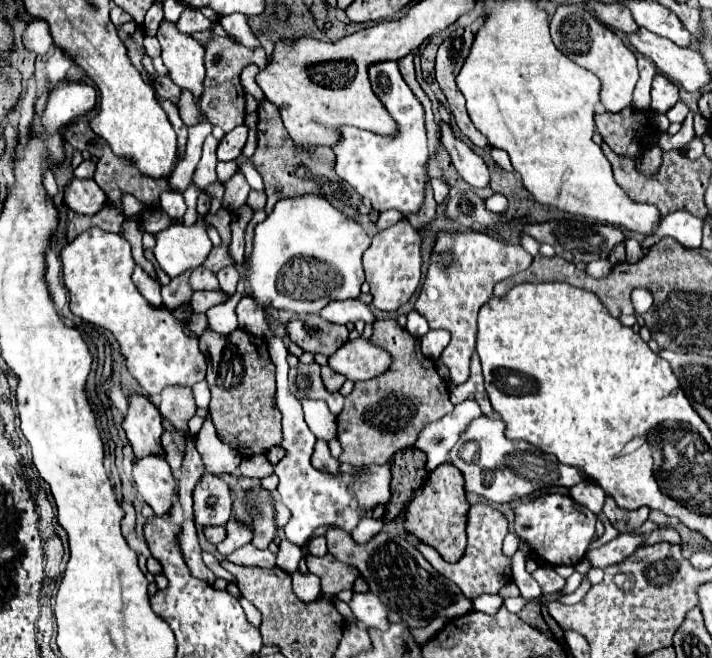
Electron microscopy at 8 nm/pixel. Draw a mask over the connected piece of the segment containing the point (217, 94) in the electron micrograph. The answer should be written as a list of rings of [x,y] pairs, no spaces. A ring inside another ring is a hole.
[[[211,30],[195,32],[191,36],[205,48],[205,68],[207,68],[207,78],[211,80],[211,86],[205,86],[199,106],[213,126],[219,126],[225,132],[231,132],[233,128],[241,126],[245,120],[245,94],[243,94],[243,86],[239,82],[239,74],[247,64],[265,66],[267,64],[265,50],[263,48],[253,48],[253,50],[245,48],[241,44],[235,44],[229,38],[221,38],[217,34],[213,34]]]

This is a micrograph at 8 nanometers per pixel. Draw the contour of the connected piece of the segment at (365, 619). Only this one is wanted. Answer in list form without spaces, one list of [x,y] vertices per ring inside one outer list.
[[[368,591],[367,593],[354,592],[351,601],[348,603],[353,614],[357,616],[359,622],[363,622],[369,628],[379,628],[385,630],[389,628],[389,608],[381,603],[376,594]]]

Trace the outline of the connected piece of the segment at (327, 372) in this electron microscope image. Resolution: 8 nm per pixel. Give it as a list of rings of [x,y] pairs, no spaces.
[[[323,366],[323,368],[321,368],[321,378],[323,378],[325,386],[331,388],[331,390],[339,390],[339,388],[343,386],[343,382],[347,380],[343,374],[333,372],[329,366]]]

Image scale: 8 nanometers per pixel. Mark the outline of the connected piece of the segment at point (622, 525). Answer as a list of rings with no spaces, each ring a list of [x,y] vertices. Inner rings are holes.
[[[607,496],[607,498],[605,498],[605,506],[603,506],[603,514],[609,518],[609,522],[611,522],[619,532],[633,532],[635,528],[639,528],[639,526],[647,520],[649,508],[625,510],[625,508],[619,508],[611,496]]]

